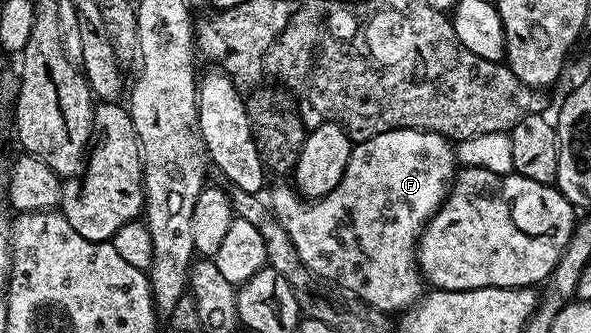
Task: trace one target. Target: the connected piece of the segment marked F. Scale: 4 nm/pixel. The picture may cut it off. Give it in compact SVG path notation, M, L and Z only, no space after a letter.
M390 130L389 132L381 132L381 136L373 136L369 140L360 142L352 149L349 164L343 174L341 184L337 184L337 188L333 188L333 192L329 192L323 198L308 200L295 189L294 185L275 186L271 190L269 205L275 219L281 224L281 228L285 228L285 232L289 234L289 240L293 240L293 248L297 248L297 256L301 256L305 268L309 268L316 278L327 284L336 282L341 289L347 290L343 292L359 298L365 305L377 308L388 316L395 316L415 305L425 293L425 279L419 273L419 260L417 257L419 237L422 236L423 230L430 222L431 217L447 201L447 195L451 193L456 173L455 146L448 139L428 130Z

